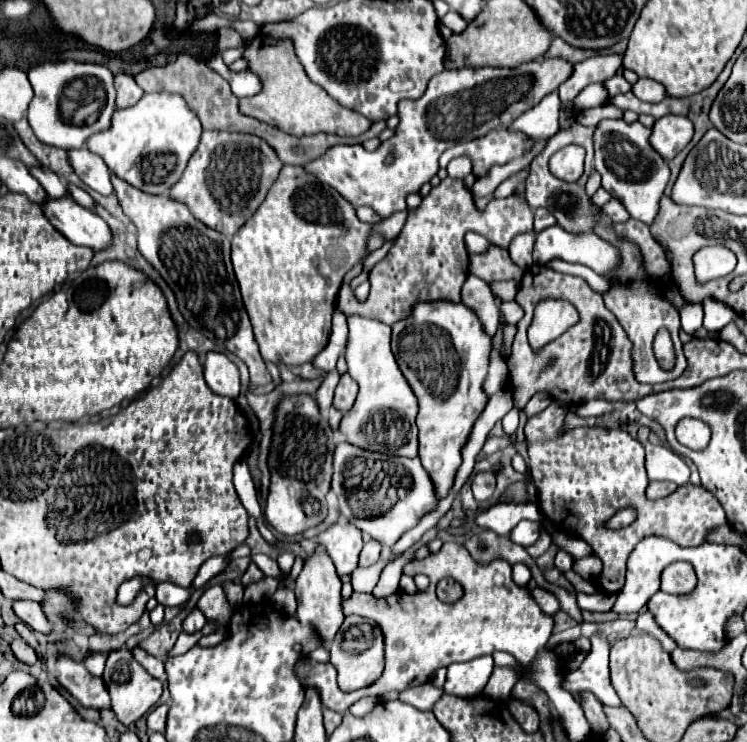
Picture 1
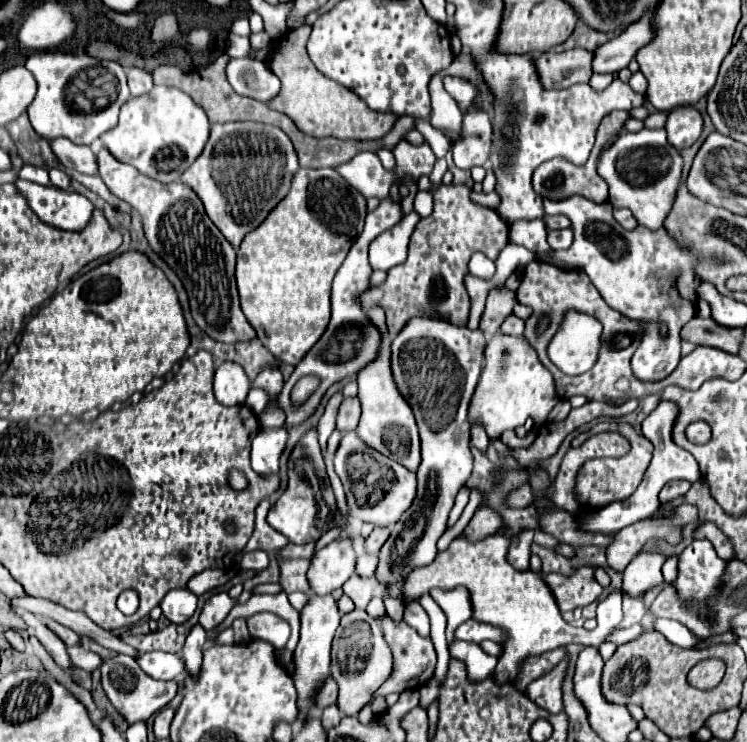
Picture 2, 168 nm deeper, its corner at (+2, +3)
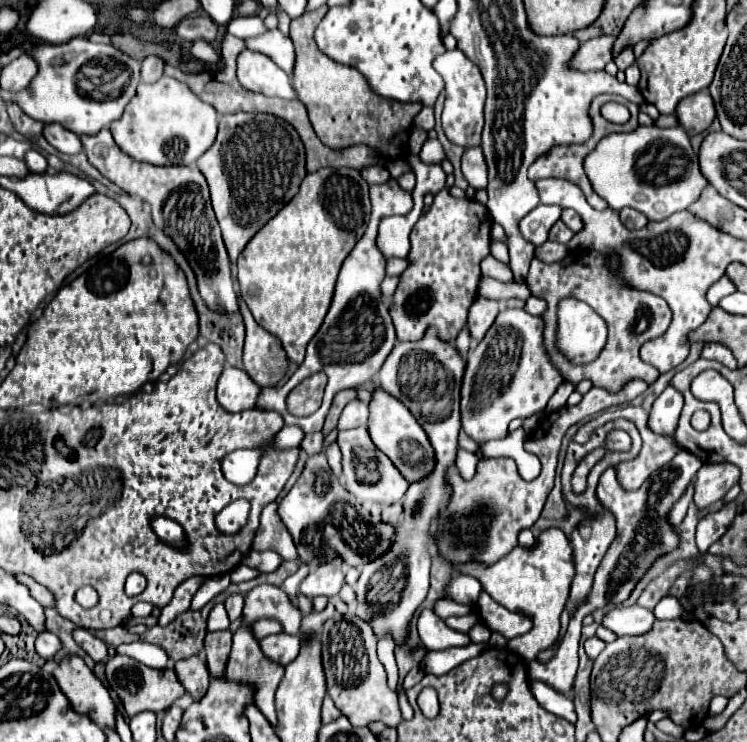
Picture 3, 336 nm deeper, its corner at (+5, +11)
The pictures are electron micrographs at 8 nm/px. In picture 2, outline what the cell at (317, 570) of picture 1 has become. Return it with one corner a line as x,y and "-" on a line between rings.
311,596
309,604
303,608
301,612
301,638
299,638
299,644
295,648
295,670
291,674
293,678
293,684
299,692
299,716
297,720
303,724
311,718
313,714
313,708
315,708
315,696
321,688
321,684
325,684
325,680
329,678
329,652
331,652
331,640
333,640
333,634
339,626
339,608
337,608
337,602
331,598
331,596

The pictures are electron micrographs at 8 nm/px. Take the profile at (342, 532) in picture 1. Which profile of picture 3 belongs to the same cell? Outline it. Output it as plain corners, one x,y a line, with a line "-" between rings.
340,556
334,560
316,566
300,584
300,592
308,598
312,596
336,596
344,584
346,576
346,564

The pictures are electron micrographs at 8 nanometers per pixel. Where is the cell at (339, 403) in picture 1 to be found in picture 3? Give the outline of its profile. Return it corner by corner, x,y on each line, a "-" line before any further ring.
352,400
346,404
346,408
340,414
338,420
338,430
348,430
348,428
356,428
356,426
364,426
368,420
368,406
360,400

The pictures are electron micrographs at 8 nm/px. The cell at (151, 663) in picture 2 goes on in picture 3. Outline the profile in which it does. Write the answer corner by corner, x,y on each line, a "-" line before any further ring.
130,642
130,644
120,644
116,646
118,654
126,654
150,668
168,668
170,666
170,658
166,656
166,652
162,648
158,648
158,644
150,644
150,642

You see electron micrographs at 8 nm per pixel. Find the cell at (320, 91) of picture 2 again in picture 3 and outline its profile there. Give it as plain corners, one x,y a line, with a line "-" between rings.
326,6
302,14
290,24
290,38
296,44
296,64
292,70
292,86
296,98
306,104
310,124
318,138
338,150
352,144
368,144
380,150
386,158
398,158
408,152
408,130
412,126
414,116
422,110
420,104
404,104
396,100
388,100
376,96
366,80
350,66
338,64
324,56
314,42
314,28
326,14

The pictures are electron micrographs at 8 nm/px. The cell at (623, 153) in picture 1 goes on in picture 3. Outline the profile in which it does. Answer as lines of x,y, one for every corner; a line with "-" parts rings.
652,124
638,126
632,132
610,134
586,156
584,170
594,192
602,196
610,208
622,210
630,206
656,222
678,210
686,210
708,184
700,174
698,156
690,146
688,134
682,132
680,126
658,128

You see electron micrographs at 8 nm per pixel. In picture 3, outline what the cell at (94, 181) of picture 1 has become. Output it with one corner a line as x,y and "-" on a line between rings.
60,124
44,126
44,138
48,140
48,144
52,144
62,154
82,152
82,140
74,132
64,130

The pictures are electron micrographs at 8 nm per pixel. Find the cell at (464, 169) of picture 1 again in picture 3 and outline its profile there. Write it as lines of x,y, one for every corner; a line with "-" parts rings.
450,50
444,52
434,60
436,72
444,78
444,112
442,112
442,128
446,138
462,148
474,148
480,146
480,132
484,124
484,100
486,100
486,88
482,74
474,62
470,62
462,50

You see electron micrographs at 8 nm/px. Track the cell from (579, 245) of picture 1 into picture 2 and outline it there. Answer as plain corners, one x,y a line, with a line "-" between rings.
567,228
567,230
549,230
549,246
553,250
565,250
571,246
573,242
573,232

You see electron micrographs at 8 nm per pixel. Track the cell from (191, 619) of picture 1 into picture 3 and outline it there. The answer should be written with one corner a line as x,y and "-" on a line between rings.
202,654
178,660
174,664
174,670
178,674
178,680
182,680
184,688
194,696
194,700
200,700
206,694
210,684
210,672
206,666
206,658

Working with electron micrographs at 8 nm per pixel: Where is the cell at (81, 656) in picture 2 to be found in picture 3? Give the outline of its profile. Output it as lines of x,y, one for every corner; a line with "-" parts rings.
42,632
38,634
36,638
36,652
42,656
42,658
54,658
54,654
62,650
62,642
56,634
52,632

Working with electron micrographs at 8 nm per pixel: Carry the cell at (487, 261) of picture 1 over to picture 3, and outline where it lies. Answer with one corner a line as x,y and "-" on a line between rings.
478,296
474,300
474,304
470,306
470,312
468,312
468,328
470,328
470,334
476,340
482,340
484,334
486,334
486,330
494,324
498,312
500,312
500,302

